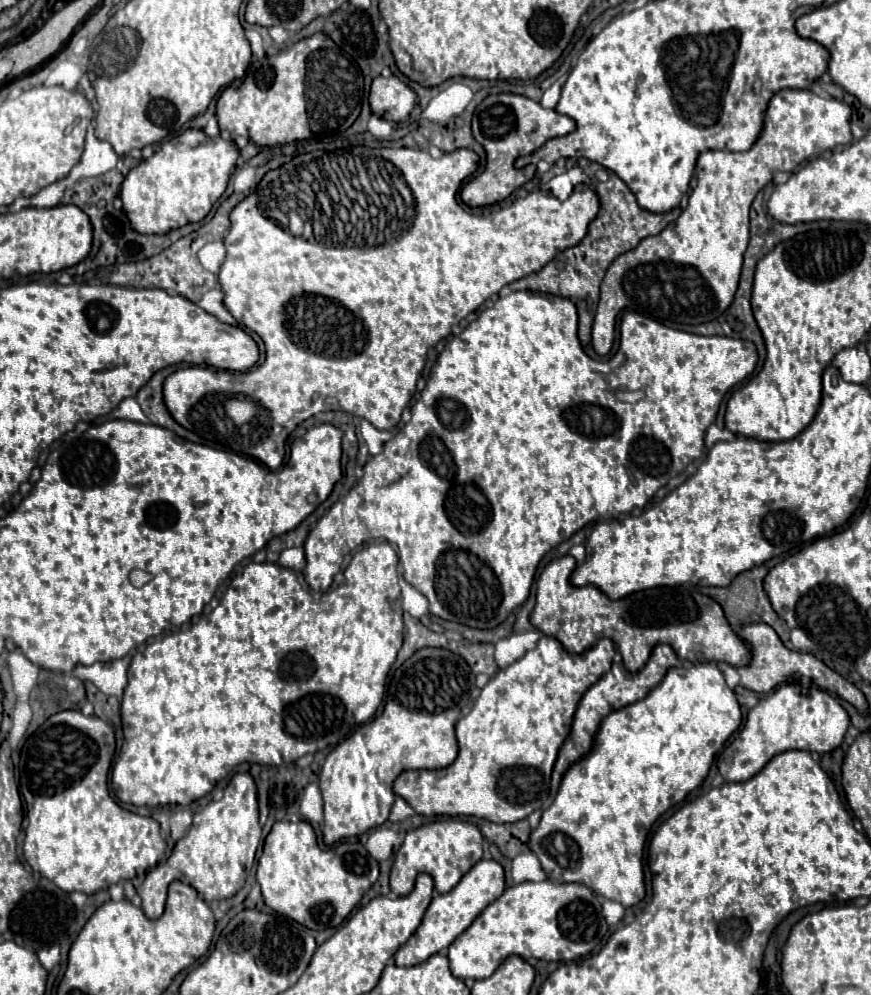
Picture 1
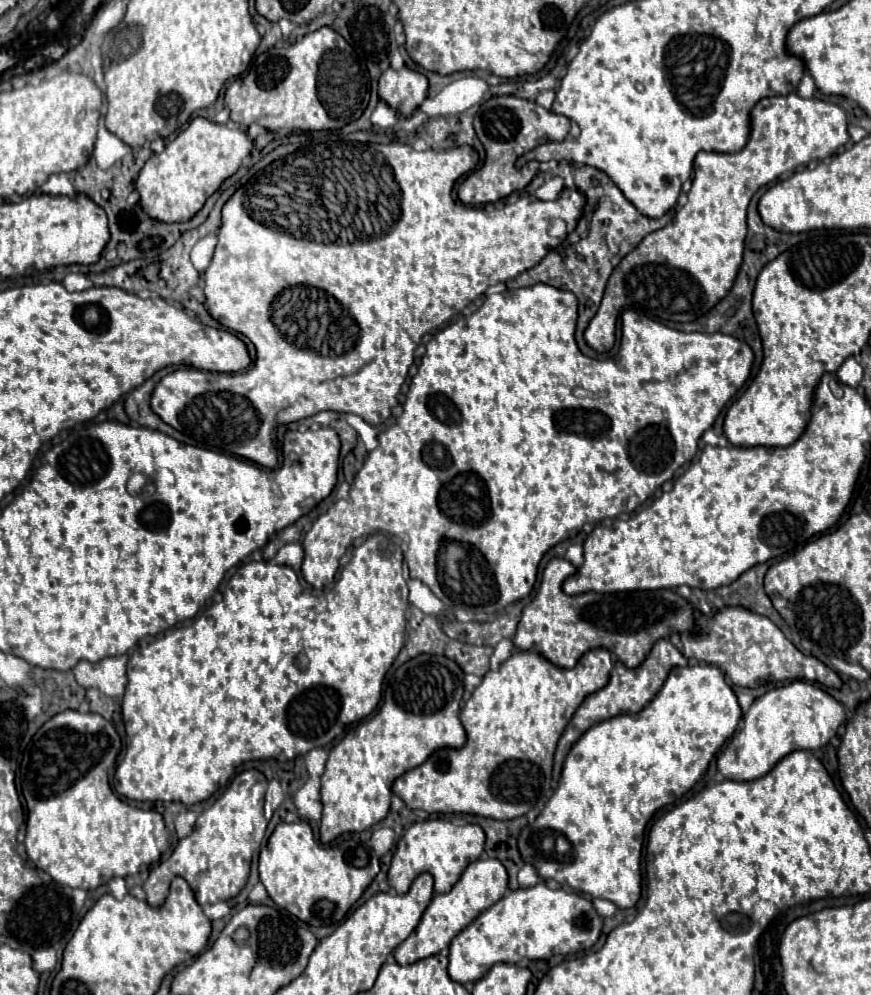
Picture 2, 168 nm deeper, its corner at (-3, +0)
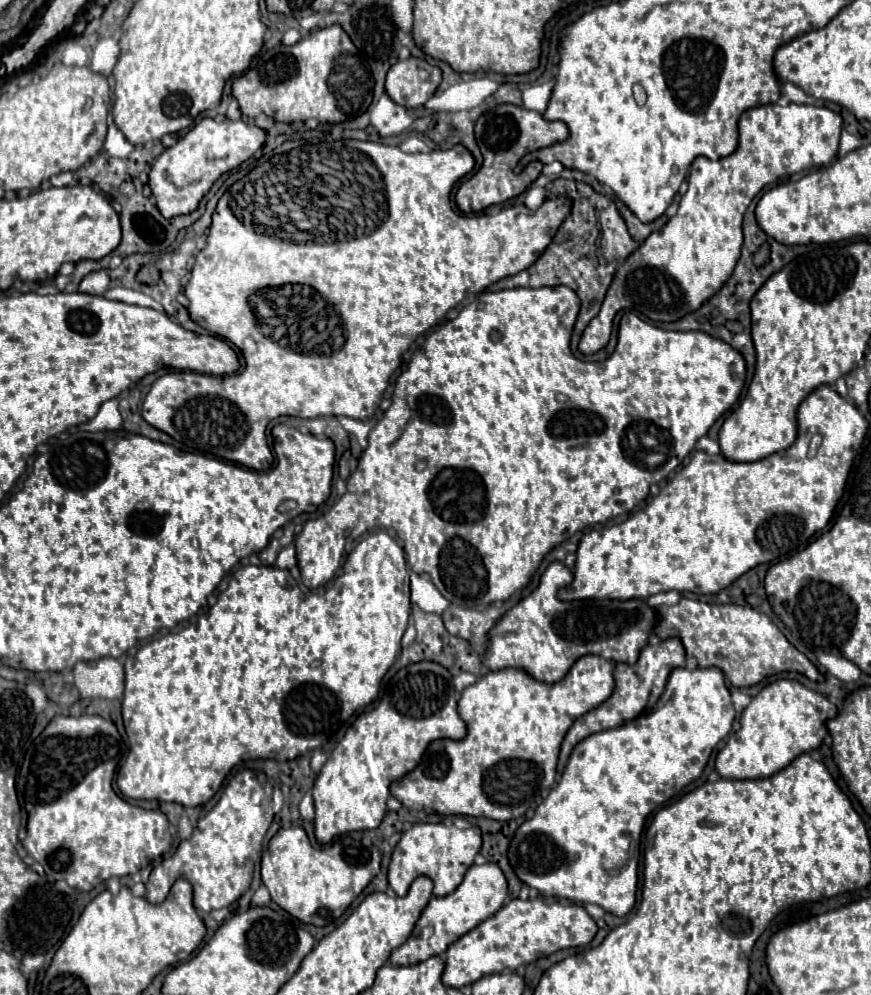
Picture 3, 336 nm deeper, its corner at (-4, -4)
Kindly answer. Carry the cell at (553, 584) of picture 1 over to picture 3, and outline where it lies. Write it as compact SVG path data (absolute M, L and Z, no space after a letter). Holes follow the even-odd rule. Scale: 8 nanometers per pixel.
M553 561L545 573L541 575L541 581L537 589L533 589L527 597L523 597L515 607L511 607L487 633L487 651L483 655L483 665L491 671L499 669L521 669L533 679L541 683L557 683L565 677L569 667L583 655L599 655L609 661L623 661L623 663L635 663L639 657L639 651L647 645L647 637L651 635L651 627L655 625L657 613L641 599L631 601L561 601L557 599L557 591L565 585L569 585L571 571L559 563Z

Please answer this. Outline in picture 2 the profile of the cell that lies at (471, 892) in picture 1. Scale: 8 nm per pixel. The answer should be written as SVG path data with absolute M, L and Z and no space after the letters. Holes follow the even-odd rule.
M478 859L478 861L470 863L466 867L466 871L462 873L460 881L448 893L434 895L434 899L430 901L428 909L424 911L424 915L422 915L418 927L414 929L414 933L404 943L400 943L396 947L394 959L400 965L408 965L408 963L416 963L420 959L426 959L430 955L440 953L482 911L486 911L500 897L504 897L506 889L508 889L508 875L506 875L504 865L498 859Z

